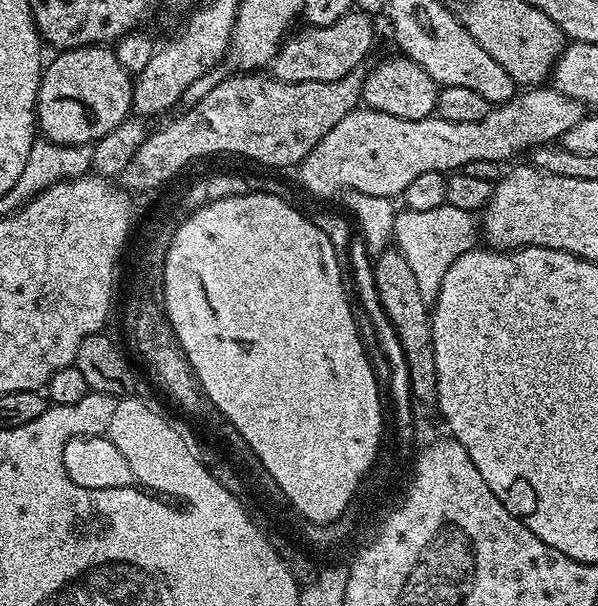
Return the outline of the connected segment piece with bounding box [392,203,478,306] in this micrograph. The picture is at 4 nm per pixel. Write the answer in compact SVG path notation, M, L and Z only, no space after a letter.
M448 203L438 206L438 210L400 210L396 213L392 231L394 248L410 266L419 293L428 306L436 303L438 290L446 270L463 252L470 252L478 244L478 216L475 212L458 210L458 206Z

